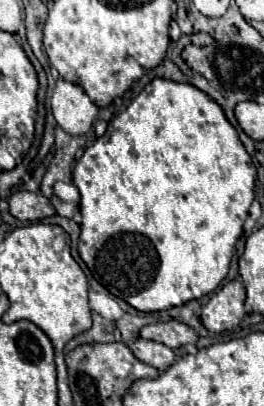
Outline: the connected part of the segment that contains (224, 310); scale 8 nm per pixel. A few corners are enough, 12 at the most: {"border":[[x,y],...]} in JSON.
{"border":[[231,280],[203,306],[209,332],[233,330],[245,316],[245,286]]}

